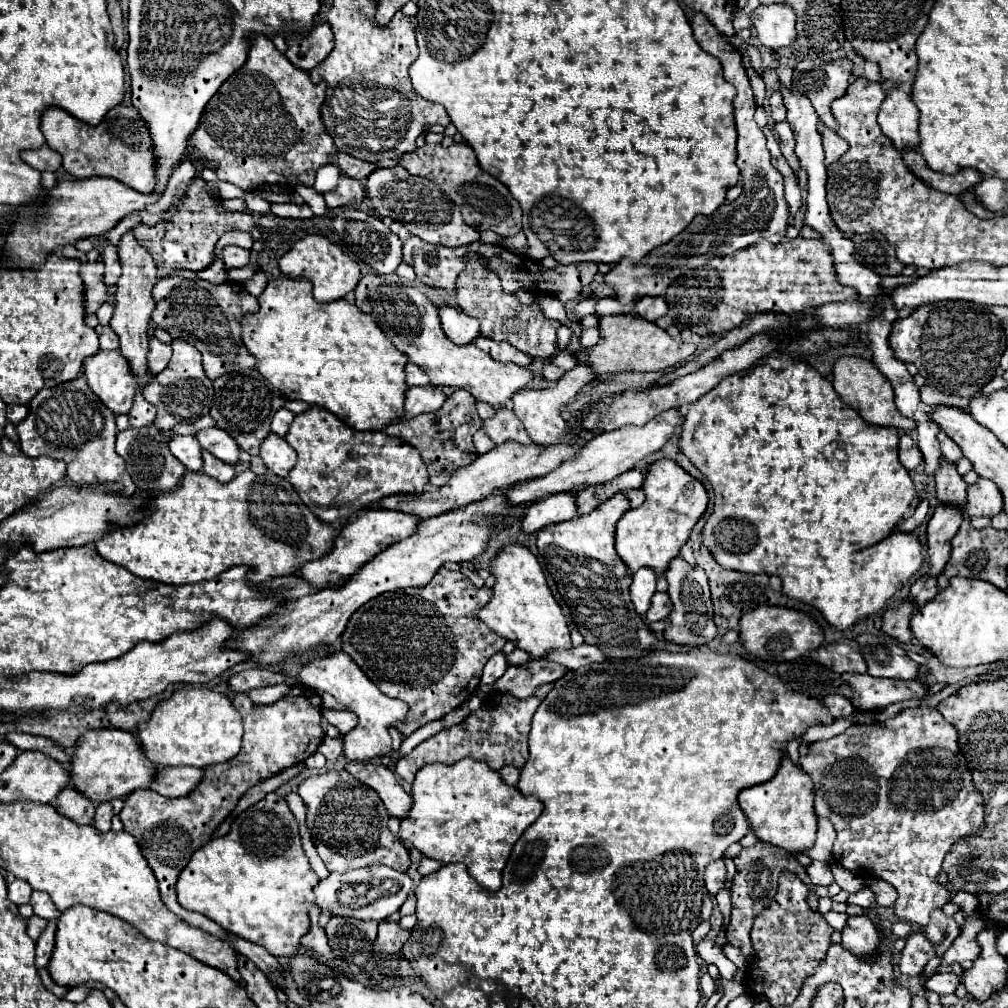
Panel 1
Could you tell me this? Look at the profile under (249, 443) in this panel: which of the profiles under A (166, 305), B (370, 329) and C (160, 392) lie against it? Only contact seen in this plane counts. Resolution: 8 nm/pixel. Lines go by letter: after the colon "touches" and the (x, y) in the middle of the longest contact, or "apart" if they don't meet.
A: touches (235, 372)
B: touches (270, 383)
C: touches (213, 396)

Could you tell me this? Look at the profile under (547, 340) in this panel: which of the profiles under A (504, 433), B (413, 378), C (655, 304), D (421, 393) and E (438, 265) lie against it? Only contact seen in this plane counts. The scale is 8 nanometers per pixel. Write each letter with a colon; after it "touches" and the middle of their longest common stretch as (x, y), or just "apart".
A: apart
B: apart
C: apart
D: apart
E: touches (455, 280)

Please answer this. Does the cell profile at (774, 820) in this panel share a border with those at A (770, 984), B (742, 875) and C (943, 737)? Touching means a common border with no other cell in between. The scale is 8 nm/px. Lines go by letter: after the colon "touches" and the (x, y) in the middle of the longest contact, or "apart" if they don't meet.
A: apart
B: touches (777, 846)
C: touches (813, 789)

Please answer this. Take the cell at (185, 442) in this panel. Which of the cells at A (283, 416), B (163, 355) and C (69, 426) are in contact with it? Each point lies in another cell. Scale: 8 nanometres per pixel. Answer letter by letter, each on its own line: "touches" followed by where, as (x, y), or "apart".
A: apart
B: apart
C: apart

